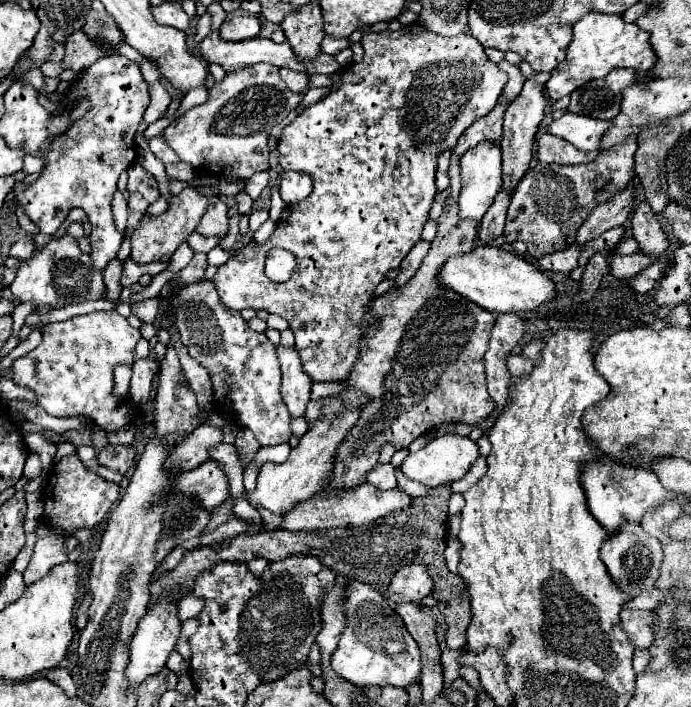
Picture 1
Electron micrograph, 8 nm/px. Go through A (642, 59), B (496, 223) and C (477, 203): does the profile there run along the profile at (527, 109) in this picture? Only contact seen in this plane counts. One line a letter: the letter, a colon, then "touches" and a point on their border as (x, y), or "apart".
A: touches (544, 86)
B: touches (507, 191)
C: touches (502, 163)

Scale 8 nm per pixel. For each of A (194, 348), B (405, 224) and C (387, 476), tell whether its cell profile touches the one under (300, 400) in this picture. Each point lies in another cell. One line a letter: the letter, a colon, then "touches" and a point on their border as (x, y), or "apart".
A: touches (280, 384)
B: touches (301, 365)
C: apart

